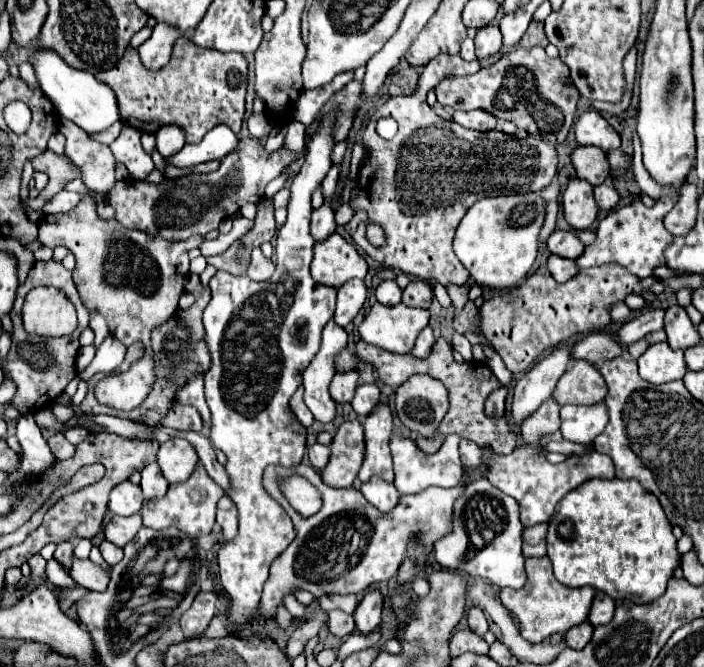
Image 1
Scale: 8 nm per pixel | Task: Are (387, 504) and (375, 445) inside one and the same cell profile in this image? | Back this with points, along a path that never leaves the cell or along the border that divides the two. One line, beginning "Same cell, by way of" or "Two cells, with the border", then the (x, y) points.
Two cells, with the border (360, 484), (367, 483), (368, 481), (375, 479), (376, 477), (379, 477), (381, 480), (386, 481), (386, 483), (393, 484)

